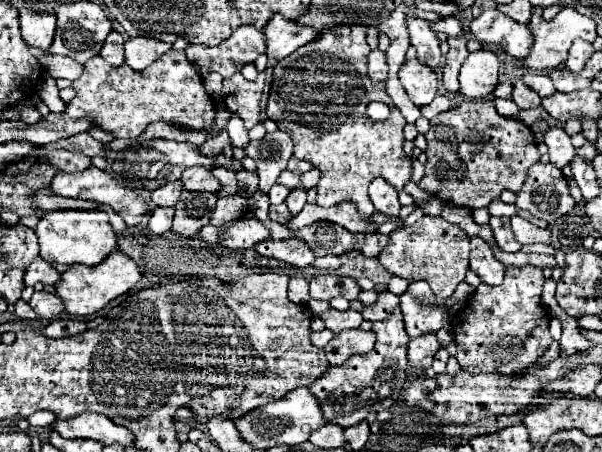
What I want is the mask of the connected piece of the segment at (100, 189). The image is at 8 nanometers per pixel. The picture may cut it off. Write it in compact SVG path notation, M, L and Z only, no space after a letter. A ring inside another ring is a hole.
M96 166L86 168L82 172L76 172L76 174L58 172L52 180L52 190L60 196L66 196L66 198L82 198L82 200L96 200L100 204L108 204L116 214L120 214L124 218L124 222L128 226L138 226L142 222L142 216L150 214L150 204L142 196L124 188L112 174L98 170Z

